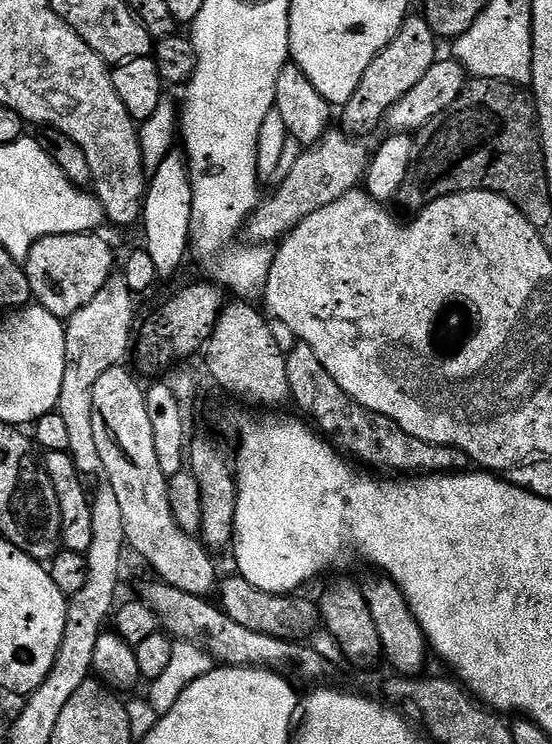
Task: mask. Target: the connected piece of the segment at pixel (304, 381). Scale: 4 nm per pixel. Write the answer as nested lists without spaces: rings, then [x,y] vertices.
[[[297,342],[294,350],[286,353],[286,378],[290,378],[291,403],[301,408],[299,411],[327,437],[333,448],[353,461],[361,460],[356,461],[361,465],[369,464],[364,465],[369,469],[384,474],[451,474],[469,467],[468,455],[462,450],[422,442],[422,438],[406,434],[406,430],[399,428],[390,418],[374,414],[366,410],[366,406],[354,402],[350,394],[326,374],[322,362],[314,358],[314,350],[303,342]]]

